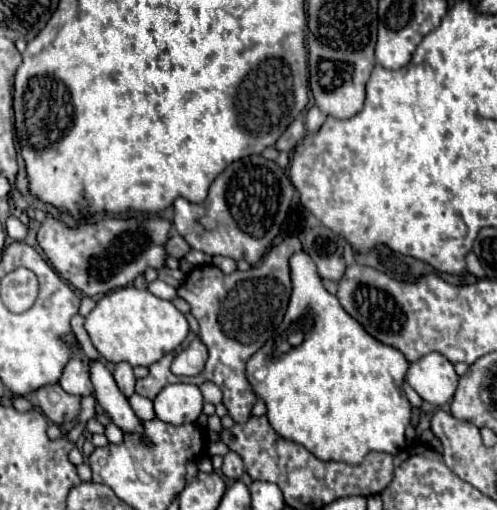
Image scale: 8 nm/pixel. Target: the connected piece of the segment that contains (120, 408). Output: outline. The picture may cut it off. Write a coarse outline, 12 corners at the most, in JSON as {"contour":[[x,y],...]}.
{"contour":[[90,361],[96,401],[122,431],[140,419],[102,361]]}

